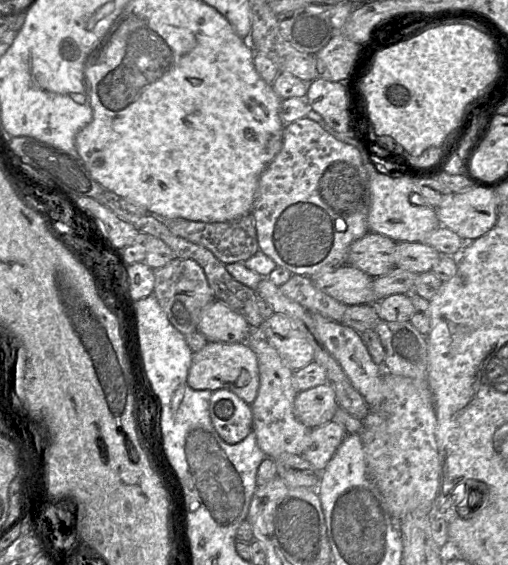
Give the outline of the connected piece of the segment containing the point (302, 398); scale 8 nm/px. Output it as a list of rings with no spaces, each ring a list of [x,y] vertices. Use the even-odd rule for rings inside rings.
[[[328,383],[297,392],[294,400],[297,419],[309,429],[332,421],[338,407],[335,391]]]

